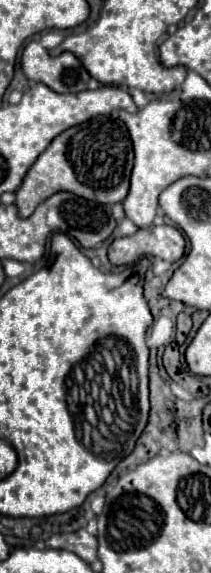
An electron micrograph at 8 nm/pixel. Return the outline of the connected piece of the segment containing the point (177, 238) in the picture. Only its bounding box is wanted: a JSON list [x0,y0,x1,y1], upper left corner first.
[108,225,184,265]

